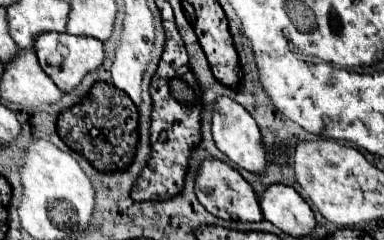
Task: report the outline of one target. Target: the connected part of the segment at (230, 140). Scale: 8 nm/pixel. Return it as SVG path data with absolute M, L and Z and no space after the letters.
M216 98L214 102L214 112L212 112L212 136L216 146L240 168L246 168L250 172L262 172L266 168L266 158L264 158L264 146L262 146L262 136L260 130L254 122L254 118L232 98Z

